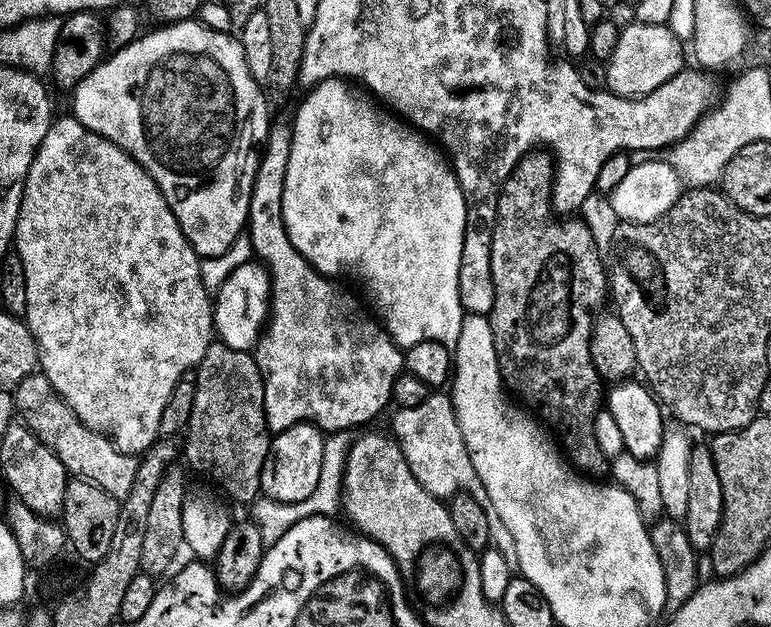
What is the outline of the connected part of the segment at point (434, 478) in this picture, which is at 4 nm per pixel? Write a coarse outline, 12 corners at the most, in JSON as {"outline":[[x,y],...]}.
{"outline":[[444,394],[392,420],[402,454],[435,500],[477,487]]}

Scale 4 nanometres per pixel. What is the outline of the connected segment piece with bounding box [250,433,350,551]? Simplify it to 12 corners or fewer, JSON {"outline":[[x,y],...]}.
{"outline":[[350,438],[325,439],[322,476],[306,502],[261,498],[250,518],[265,551],[303,521],[339,511]]}

